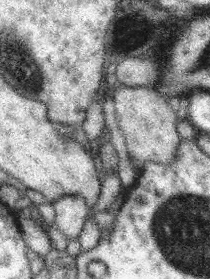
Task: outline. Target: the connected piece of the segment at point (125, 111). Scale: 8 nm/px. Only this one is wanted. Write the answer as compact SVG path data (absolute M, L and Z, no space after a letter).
M116 83L111 93L115 103L117 127L123 133L129 158L143 164L151 161L159 165L171 165L177 159L176 147L182 139L176 132L179 120L168 105L168 101L159 93L155 93L153 88L148 88L146 84L128 86Z

